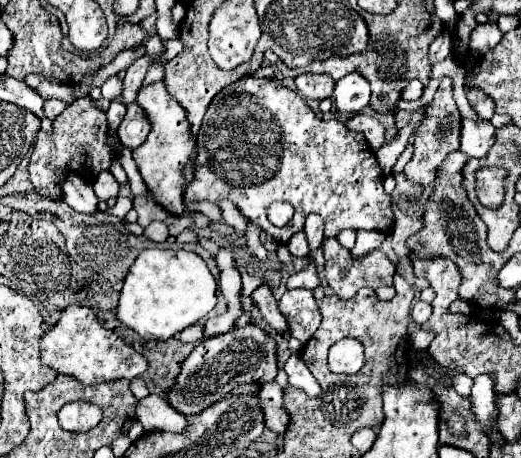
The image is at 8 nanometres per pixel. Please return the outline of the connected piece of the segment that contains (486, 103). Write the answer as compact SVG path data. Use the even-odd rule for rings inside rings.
M465 88L465 92L467 92L471 108L479 114L479 118L489 120L493 116L493 112L495 112L493 100L483 90L477 90L477 88Z

